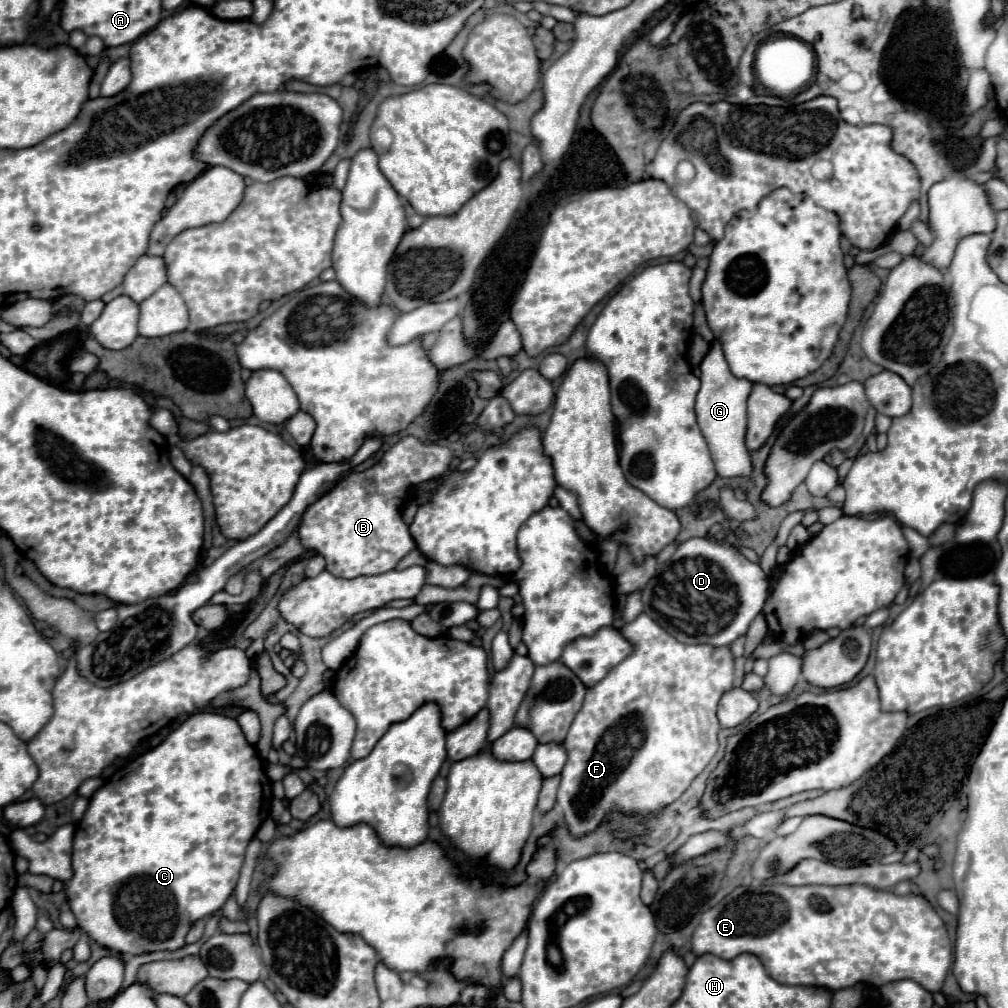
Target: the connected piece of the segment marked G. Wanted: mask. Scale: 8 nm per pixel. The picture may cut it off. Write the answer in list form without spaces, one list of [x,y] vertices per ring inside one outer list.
[[[714,341],[708,355],[700,365],[700,381],[702,387],[696,397],[696,415],[700,431],[710,447],[712,461],[716,465],[718,477],[736,479],[736,477],[750,477],[752,475],[752,459],[750,451],[746,449],[744,435],[746,435],[746,399],[752,391],[752,383],[748,379],[738,379],[730,373],[730,367],[722,355],[720,343]]]

